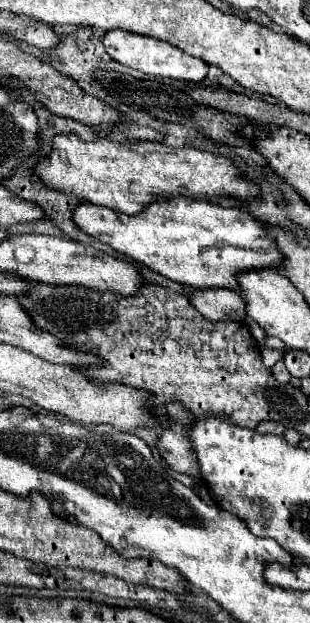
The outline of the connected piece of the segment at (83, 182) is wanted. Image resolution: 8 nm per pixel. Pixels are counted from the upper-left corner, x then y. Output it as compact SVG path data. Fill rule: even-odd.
M54 135L52 137L52 151L48 157L42 157L34 167L34 175L50 189L70 193L80 197L82 201L98 203L110 209L116 209L126 215L136 215L148 203L156 201L158 197L206 197L208 201L216 201L220 197L240 197L250 199L256 197L258 189L240 177L240 171L224 157L212 155L208 151L188 149L188 147L170 147L156 141L114 141L114 139L96 139L84 141L78 135Z

